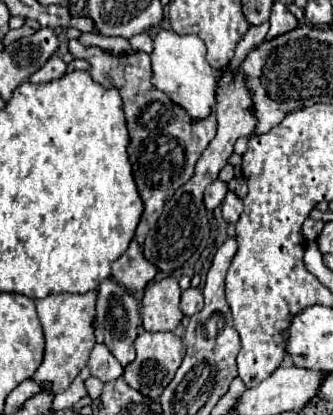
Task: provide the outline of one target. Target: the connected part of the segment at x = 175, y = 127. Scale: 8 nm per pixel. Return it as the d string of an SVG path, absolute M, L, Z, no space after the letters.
M69 40L69 52L75 58L85 58L91 64L91 78L103 86L117 86L123 98L123 108L127 116L127 128L129 128L129 160L133 164L133 176L139 188L139 194L145 204L143 218L137 226L135 242L143 244L149 230L157 224L163 204L171 198L171 194L181 188L191 176L193 168L203 154L203 150L209 146L209 142L215 138L217 132L217 114L215 110L203 118L193 120L187 116L187 112L173 104L169 96L165 96L161 90L157 90L151 84L151 62L149 54L145 52L133 52L133 54L121 54L113 56L103 52L101 48L85 48L77 40Z

